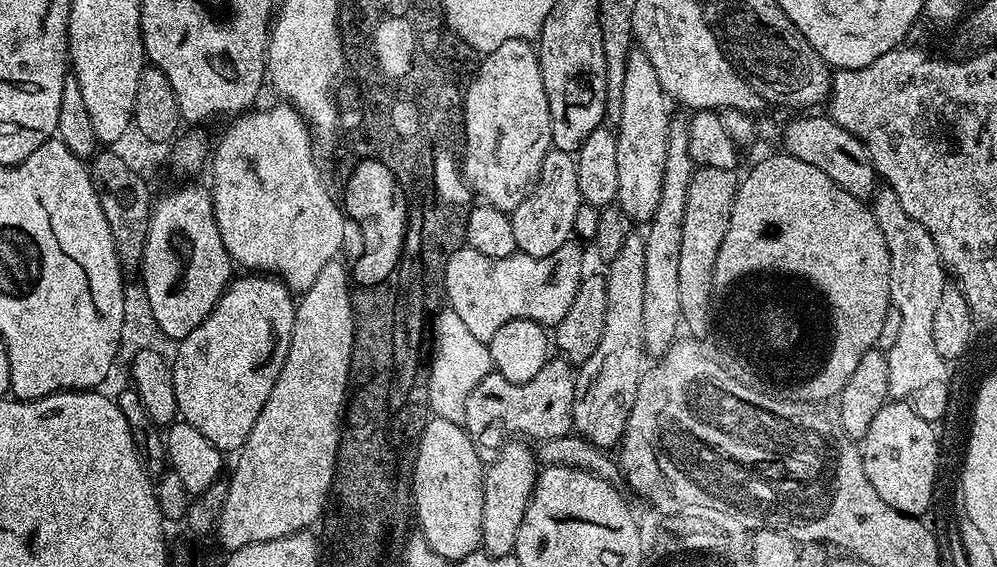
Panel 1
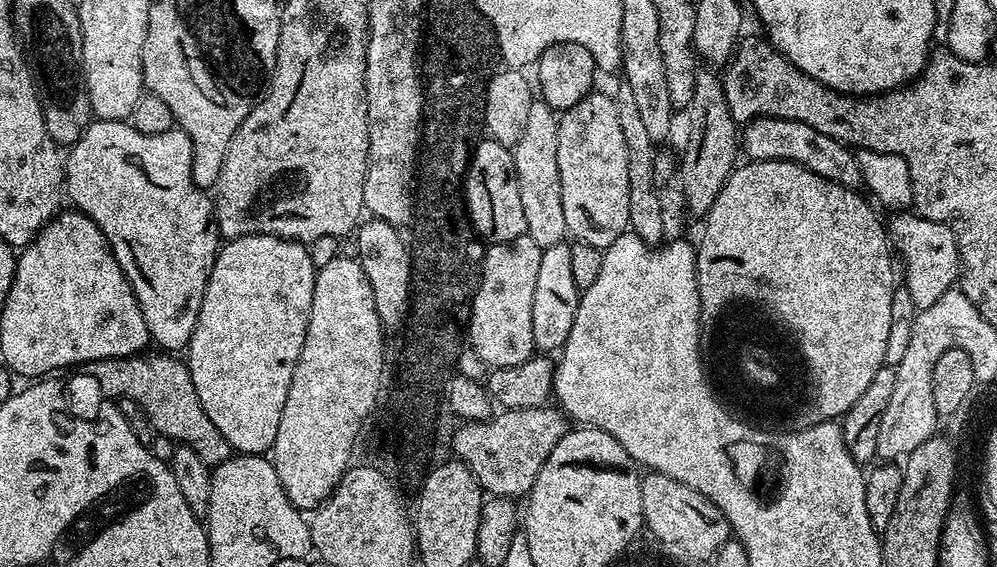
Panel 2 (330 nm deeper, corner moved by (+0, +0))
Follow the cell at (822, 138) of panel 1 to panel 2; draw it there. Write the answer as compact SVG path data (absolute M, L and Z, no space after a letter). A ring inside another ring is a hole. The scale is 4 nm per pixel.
M900 210L892 221L887 221L886 231L895 255L904 263L902 287L910 290L917 310L934 306L942 294L950 291L960 279L960 251L954 234L944 224L928 220L912 210Z

